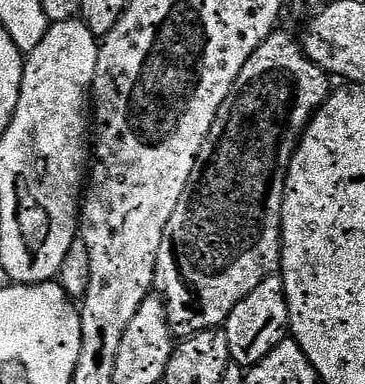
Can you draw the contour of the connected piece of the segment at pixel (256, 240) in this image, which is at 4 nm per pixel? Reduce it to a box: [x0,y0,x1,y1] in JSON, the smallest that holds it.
[154,31,333,339]

